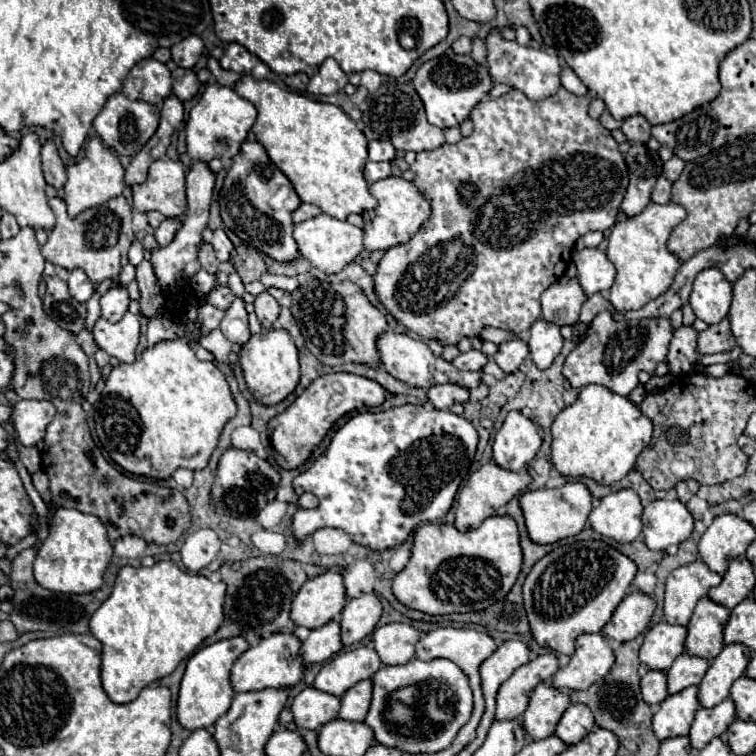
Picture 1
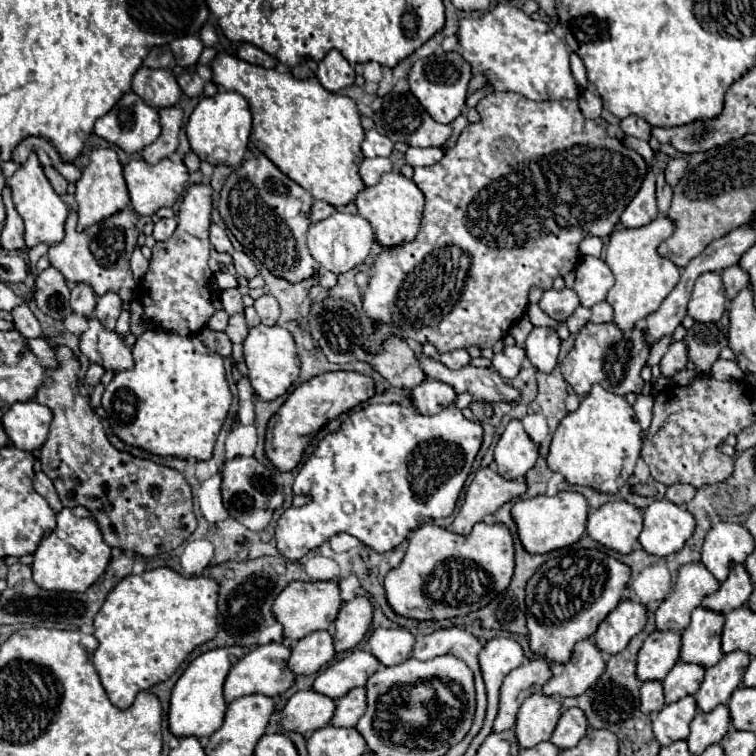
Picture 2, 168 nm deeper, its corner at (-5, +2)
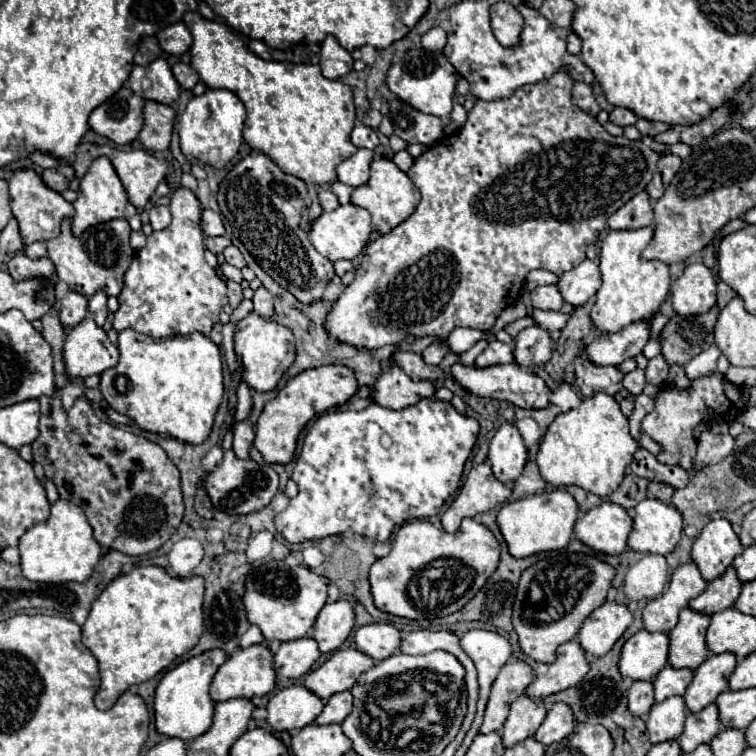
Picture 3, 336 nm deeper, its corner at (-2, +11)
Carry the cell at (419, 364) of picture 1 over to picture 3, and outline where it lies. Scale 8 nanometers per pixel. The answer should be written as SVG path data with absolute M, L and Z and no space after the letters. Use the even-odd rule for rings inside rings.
M457 362L449 368L449 374L455 378L455 382L459 386L463 386L467 392L471 392L475 396L505 400L519 408L545 408L549 404L549 388L545 386L545 382L539 376L535 376L533 372L519 368L517 364L505 364L505 366L497 364L497 366L479 368L479 366L465 366L465 364Z

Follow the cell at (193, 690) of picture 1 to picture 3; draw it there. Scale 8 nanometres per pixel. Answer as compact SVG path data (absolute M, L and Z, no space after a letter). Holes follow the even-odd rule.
M213 648L199 656L183 660L161 678L155 690L155 726L159 734L165 734L169 738L183 738L189 742L207 732L215 712L215 702L209 696L209 686L215 672L227 658L227 652L223 652L221 648Z

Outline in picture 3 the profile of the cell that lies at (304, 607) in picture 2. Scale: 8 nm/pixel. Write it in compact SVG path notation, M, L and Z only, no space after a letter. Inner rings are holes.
M263 562L259 564L251 578L247 580L245 592L245 610L251 624L259 626L267 640L297 640L311 632L321 608L327 602L327 582L313 570L289 564L289 562Z

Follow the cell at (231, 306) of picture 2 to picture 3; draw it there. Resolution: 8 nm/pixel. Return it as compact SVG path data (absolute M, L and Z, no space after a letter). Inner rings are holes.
M227 280L227 296L229 296L229 306L231 308L237 308L239 302L243 300L243 294L241 294L241 286L233 280Z

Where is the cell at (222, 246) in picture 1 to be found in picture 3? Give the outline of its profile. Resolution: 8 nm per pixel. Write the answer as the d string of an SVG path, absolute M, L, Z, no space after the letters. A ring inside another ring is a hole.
M209 208L203 210L203 220L201 220L201 228L207 236L223 236L225 228L221 222L221 216Z

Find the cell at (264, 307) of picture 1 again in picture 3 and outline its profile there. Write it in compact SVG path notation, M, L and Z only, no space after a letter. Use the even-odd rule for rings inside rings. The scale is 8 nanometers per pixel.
M259 288L253 296L253 304L255 304L255 312L263 318L271 318L273 316L273 296L267 292L267 288Z

